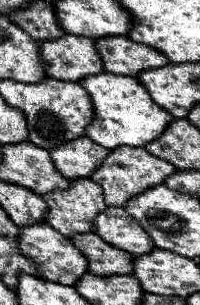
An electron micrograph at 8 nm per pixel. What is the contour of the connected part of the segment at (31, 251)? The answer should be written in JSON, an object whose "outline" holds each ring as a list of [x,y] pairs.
{"outline":[[[47,222],[23,226],[19,230],[17,244],[19,244],[19,250],[23,252],[23,256],[27,256],[29,260],[33,260],[37,264],[37,272],[41,278],[47,278],[51,282],[59,282],[65,286],[73,286],[79,280],[79,276],[87,272],[87,260],[83,260],[81,252],[71,244],[69,238],[65,238],[63,234],[53,230]]]}

